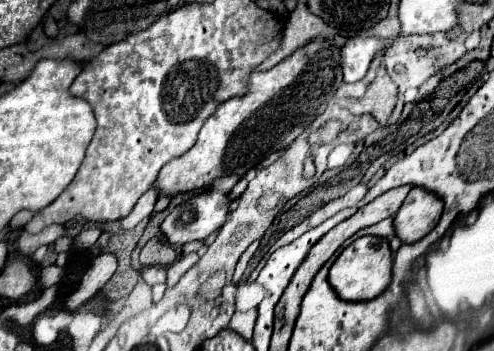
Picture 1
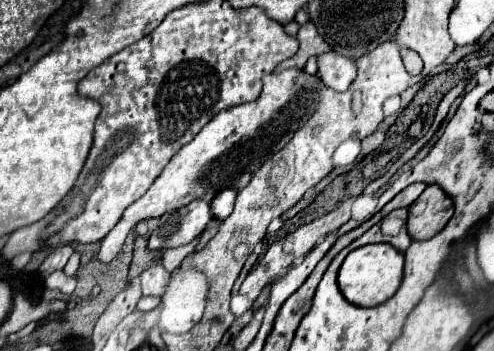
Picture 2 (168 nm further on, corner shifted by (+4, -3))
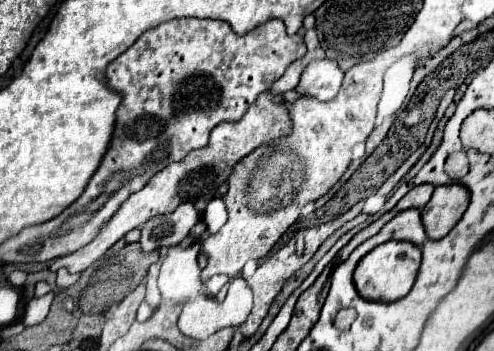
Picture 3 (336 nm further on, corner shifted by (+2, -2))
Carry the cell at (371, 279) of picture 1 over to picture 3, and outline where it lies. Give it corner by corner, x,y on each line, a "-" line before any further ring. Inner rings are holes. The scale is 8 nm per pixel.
390,240
386,244
376,246
372,252
368,252
354,270
354,286
358,294
366,300
376,302
394,302
406,296
414,284
414,278
418,274
420,266
420,250
410,242
396,242

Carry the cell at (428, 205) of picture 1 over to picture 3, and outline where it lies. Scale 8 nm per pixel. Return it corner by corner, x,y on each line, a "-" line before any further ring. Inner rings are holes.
460,184
450,186
438,186
430,198
430,202
420,210
422,224
426,230
426,236
430,240
444,238
448,230
462,218
470,194

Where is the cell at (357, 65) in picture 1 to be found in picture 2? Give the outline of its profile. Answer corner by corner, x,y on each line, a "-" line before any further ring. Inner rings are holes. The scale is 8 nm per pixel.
324,53
318,57
318,77
326,87
346,91
356,77
356,65
338,53

